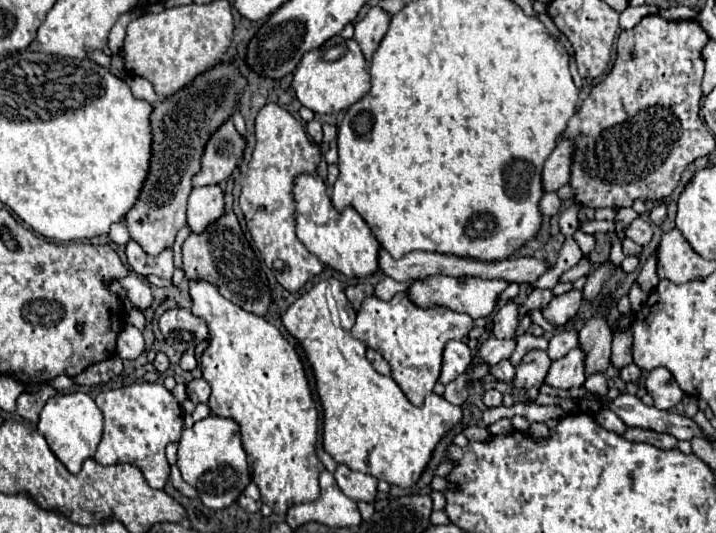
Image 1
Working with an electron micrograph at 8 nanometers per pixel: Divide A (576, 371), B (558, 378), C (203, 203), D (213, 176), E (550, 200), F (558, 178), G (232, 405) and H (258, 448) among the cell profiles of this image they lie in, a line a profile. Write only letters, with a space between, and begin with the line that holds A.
A B
C
D
E
F
G H

